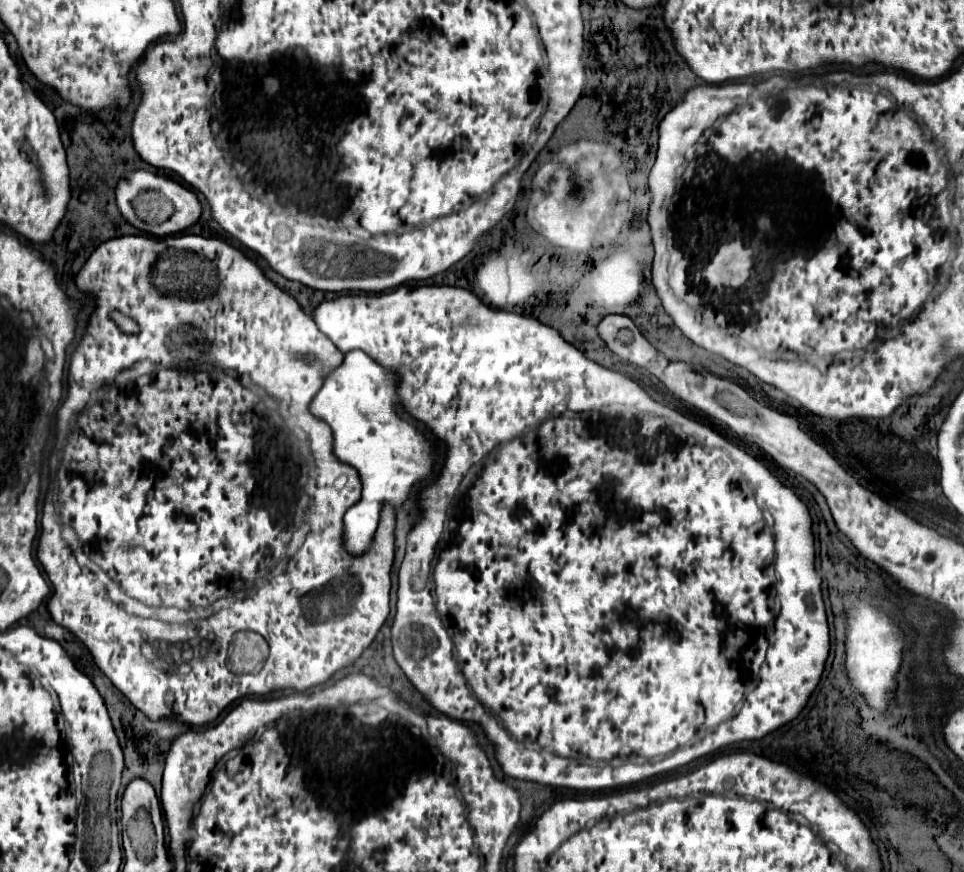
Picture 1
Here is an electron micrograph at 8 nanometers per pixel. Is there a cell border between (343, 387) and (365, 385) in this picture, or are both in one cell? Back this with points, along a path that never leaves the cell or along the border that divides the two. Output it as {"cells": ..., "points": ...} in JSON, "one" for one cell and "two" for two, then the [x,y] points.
{"cells":"one","points":[[357,394]]}

